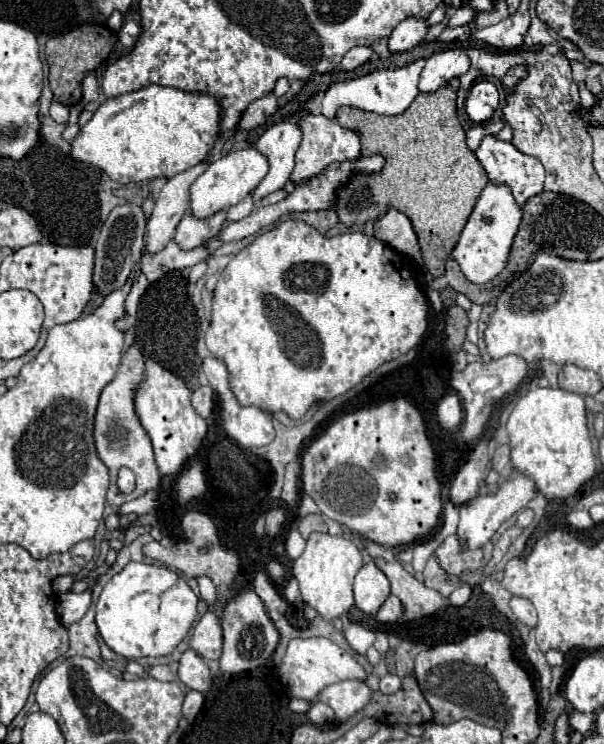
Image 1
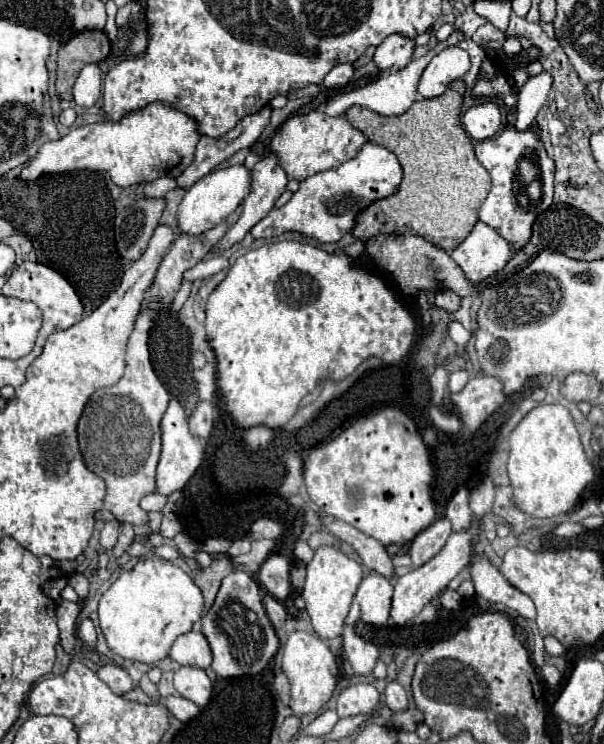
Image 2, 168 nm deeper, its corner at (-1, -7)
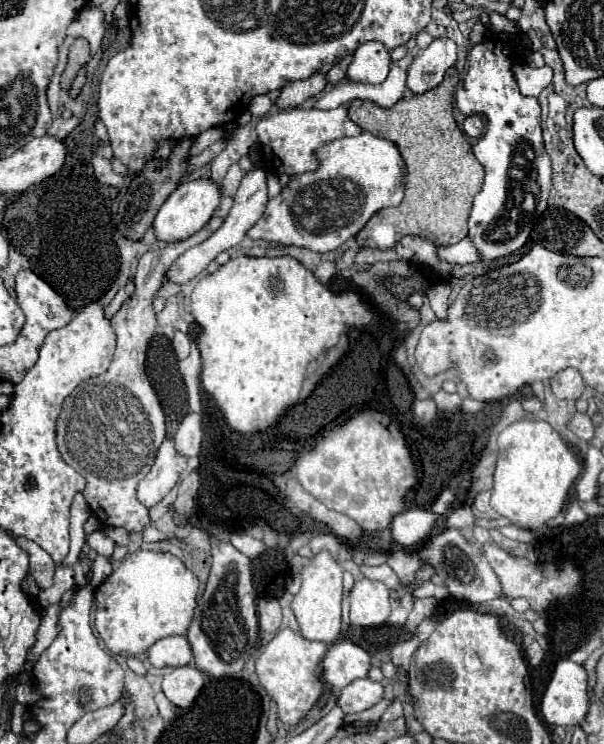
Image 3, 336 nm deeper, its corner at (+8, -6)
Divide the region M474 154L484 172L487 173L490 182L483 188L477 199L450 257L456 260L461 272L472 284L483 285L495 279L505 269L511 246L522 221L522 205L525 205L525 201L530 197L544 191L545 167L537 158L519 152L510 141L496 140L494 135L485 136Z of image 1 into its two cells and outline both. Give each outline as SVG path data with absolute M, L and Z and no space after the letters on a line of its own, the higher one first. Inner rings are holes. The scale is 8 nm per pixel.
M494 135L485 136L481 145L475 151L475 157L487 173L490 181L495 184L505 184L513 192L514 200L520 205L525 205L530 197L544 191L545 167L541 161L524 152L519 152L510 141L496 140Z
M490 181L483 188L461 231L457 245L450 254L472 284L486 284L505 269L511 246L522 221L522 214L522 205L514 200L509 186Z

